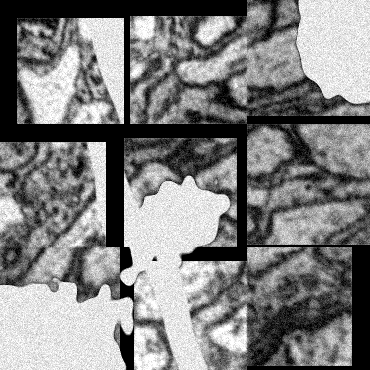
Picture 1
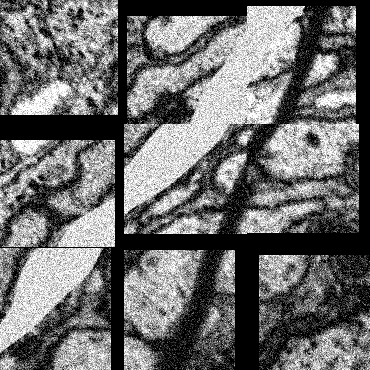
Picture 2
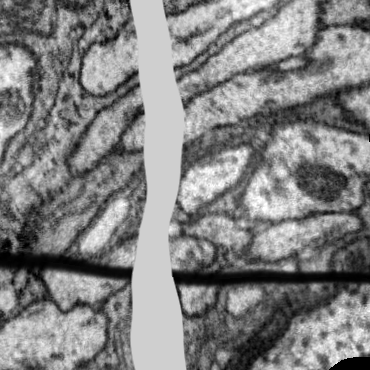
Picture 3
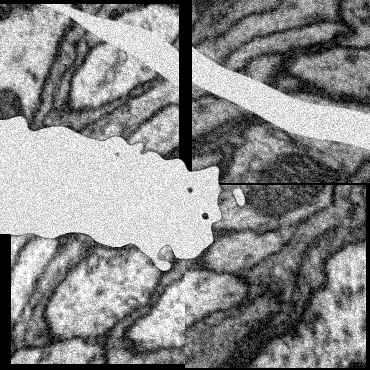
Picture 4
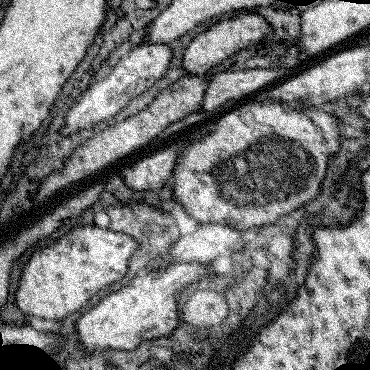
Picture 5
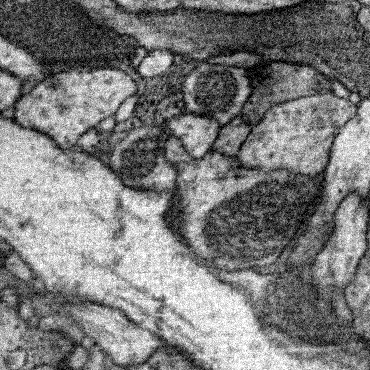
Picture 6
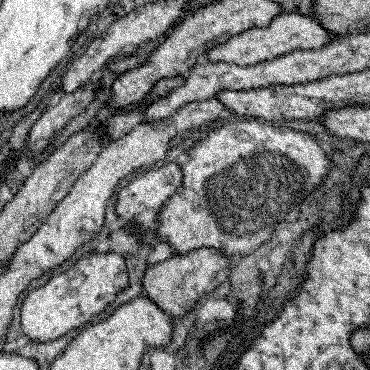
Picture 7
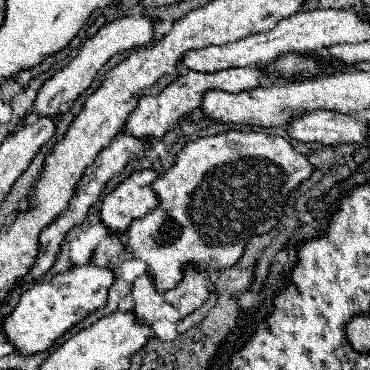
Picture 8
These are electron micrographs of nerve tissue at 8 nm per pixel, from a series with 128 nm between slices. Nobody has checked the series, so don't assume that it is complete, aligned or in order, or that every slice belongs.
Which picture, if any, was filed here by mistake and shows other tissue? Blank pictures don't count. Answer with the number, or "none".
6

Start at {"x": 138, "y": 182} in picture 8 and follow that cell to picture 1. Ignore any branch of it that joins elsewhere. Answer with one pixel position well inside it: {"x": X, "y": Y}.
{"x": 260, "y": 153}

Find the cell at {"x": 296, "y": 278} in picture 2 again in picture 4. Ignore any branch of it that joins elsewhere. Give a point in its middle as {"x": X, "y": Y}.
{"x": 183, "y": 308}

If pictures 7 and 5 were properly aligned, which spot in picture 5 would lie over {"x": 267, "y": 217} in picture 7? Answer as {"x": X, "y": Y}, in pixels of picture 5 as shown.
{"x": 259, "y": 204}

